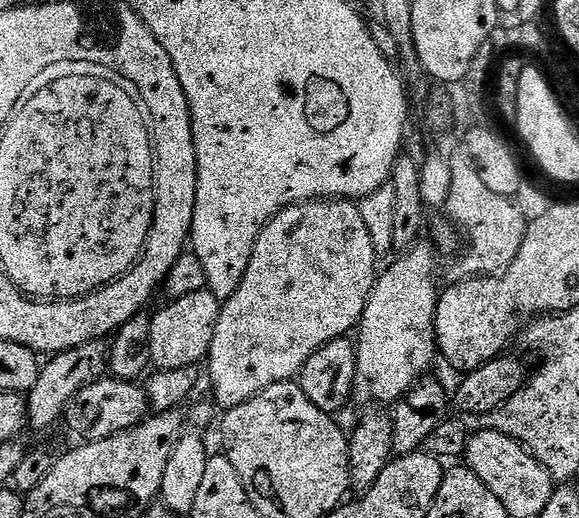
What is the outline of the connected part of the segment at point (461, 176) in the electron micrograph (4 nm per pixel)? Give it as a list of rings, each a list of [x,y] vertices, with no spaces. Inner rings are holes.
[[[453,159],[451,166],[446,216],[466,237],[468,253],[460,260],[463,275],[468,278],[484,278],[489,274],[499,273],[512,265],[520,249],[520,241],[524,238],[519,206],[507,196],[499,196],[494,194],[494,190],[486,190],[486,182],[482,182],[476,172],[476,165],[471,160]]]

